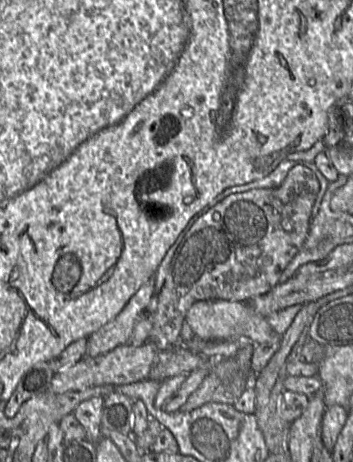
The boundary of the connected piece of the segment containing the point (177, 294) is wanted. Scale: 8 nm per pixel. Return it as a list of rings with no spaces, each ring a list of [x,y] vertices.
[[[297,164],[276,188],[256,188],[233,193],[200,215],[180,242],[158,294],[158,306],[152,315],[149,340],[158,351],[180,345],[180,332],[189,308],[201,300],[249,302],[265,294],[280,281],[281,275],[307,238],[312,220],[312,209],[320,189],[319,181],[308,167]]]

